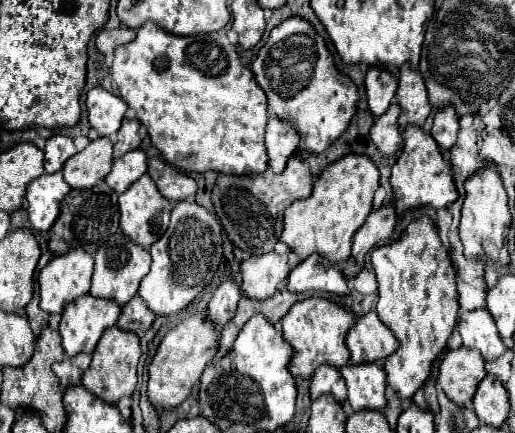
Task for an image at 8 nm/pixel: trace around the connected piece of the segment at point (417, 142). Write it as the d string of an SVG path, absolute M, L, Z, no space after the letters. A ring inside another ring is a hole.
M408 125L402 131L402 137L404 137L404 149L398 161L394 163L392 177L390 177L398 215L404 215L404 211L422 205L430 205L434 209L450 207L458 199L458 191L452 181L452 165L440 153L440 147L434 141L434 137L416 125Z

